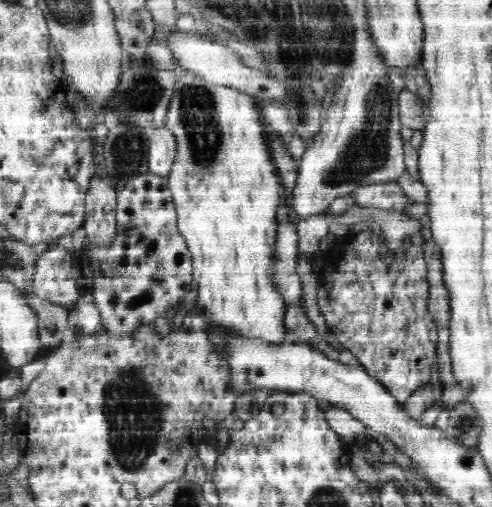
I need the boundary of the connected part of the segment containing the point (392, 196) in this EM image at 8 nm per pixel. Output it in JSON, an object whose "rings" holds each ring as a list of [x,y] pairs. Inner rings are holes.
{"rings":[[[395,181],[370,184],[366,187],[359,187],[353,191],[351,198],[356,206],[363,208],[374,208],[377,210],[402,210],[405,205],[411,205],[409,200]]]}

